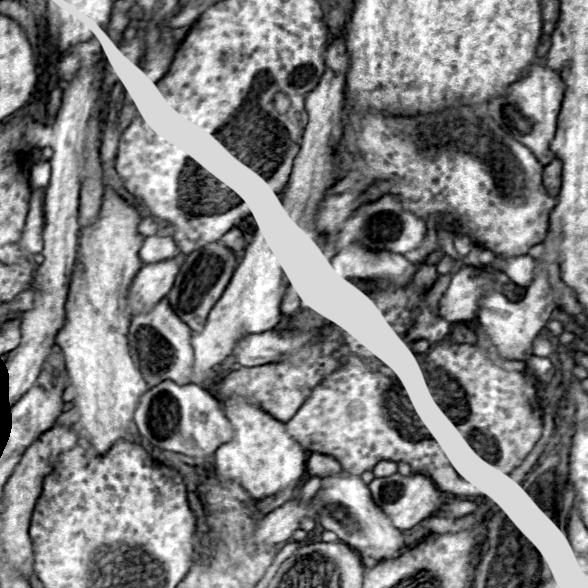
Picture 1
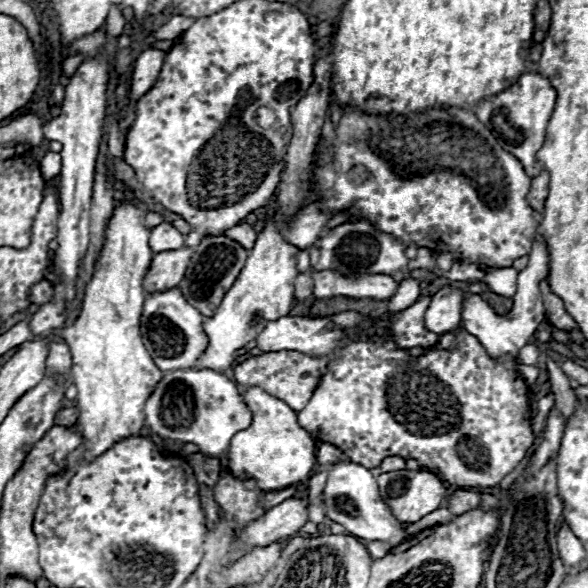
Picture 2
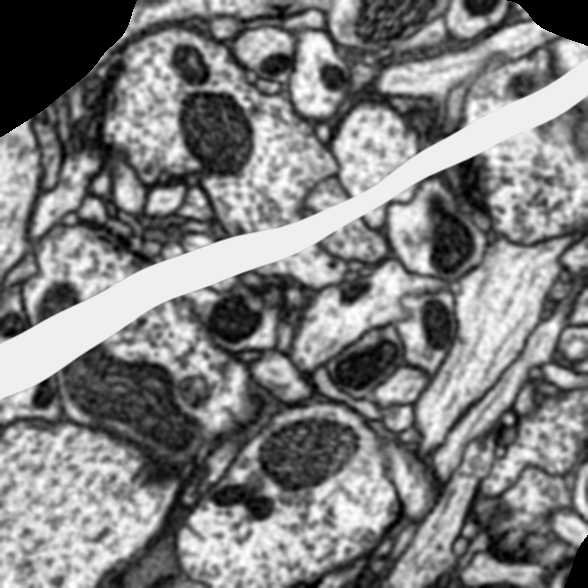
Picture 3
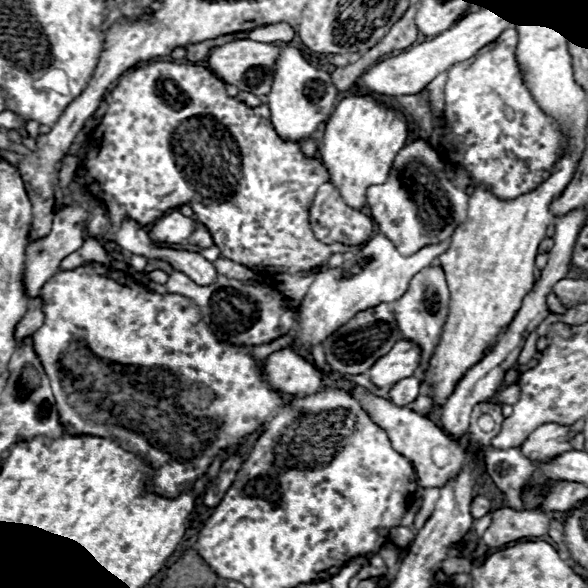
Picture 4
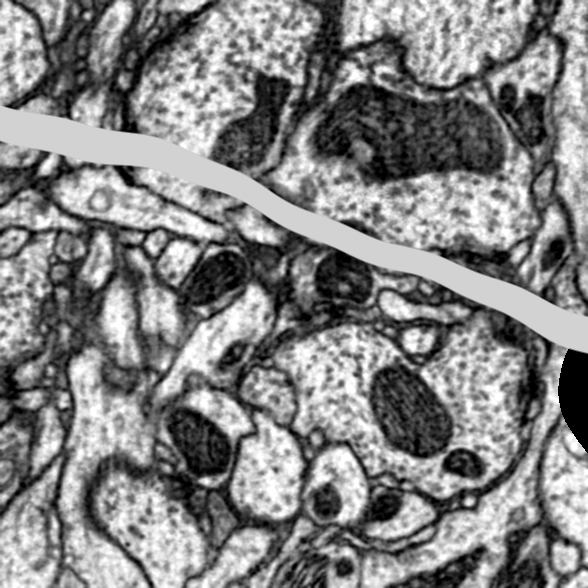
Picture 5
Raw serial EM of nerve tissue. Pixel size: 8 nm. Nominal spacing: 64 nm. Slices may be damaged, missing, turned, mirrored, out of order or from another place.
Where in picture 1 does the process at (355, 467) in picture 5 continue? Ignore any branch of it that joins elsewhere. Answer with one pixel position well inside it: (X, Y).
(348, 511)

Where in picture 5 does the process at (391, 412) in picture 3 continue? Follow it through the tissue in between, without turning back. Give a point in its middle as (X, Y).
(157, 241)

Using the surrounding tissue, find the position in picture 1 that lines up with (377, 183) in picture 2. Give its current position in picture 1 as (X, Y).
(396, 165)

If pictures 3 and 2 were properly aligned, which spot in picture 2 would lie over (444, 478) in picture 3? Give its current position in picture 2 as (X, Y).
(97, 198)

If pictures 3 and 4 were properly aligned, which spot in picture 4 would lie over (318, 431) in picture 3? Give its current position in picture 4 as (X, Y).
(326, 413)

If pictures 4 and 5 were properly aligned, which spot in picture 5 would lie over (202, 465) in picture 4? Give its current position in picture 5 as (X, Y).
(338, 92)

